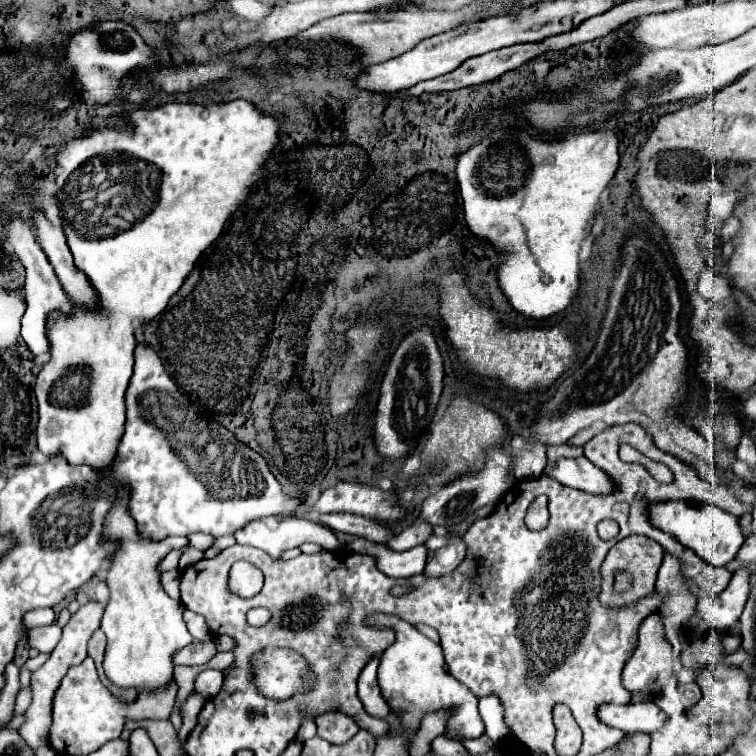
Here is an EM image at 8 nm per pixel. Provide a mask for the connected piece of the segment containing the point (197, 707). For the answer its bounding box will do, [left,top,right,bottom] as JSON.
[177,692,206,745]

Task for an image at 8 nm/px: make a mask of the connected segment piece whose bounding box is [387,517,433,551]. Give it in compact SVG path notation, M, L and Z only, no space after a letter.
M417 517L414 523L395 535L387 542L387 546L394 551L405 551L419 544L423 544L432 535L433 527Z

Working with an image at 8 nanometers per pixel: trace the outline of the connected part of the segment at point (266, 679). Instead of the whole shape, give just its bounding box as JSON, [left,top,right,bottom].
[253,649,313,701]

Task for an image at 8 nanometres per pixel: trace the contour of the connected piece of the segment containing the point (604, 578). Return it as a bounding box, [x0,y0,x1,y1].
[597,535,663,608]

